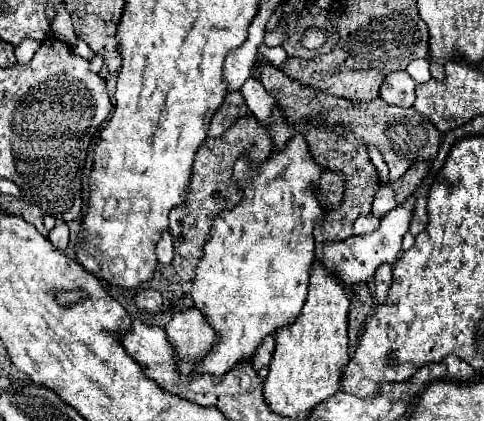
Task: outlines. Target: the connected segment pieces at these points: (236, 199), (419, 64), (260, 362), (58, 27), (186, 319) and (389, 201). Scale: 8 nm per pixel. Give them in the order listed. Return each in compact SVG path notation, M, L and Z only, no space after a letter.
M251 114L245 120L239 120L223 132L219 138L207 138L205 144L199 148L195 156L195 174L191 180L191 192L189 192L189 204L175 208L173 214L169 214L169 228L173 238L173 266L177 274L189 282L195 278L195 268L203 256L203 246L209 240L209 230L213 226L213 220L219 212L231 210L237 206L243 198L241 188L233 180L233 164L241 156L249 156L253 166L259 166L265 162L265 158L271 154L271 144L269 144L269 134L261 124L257 124L257 118Z
M423 58L423 60L413 60L413 62L409 62L407 72L409 72L409 76L411 76L417 84L425 84L427 80L431 80L429 64L427 64L425 58Z
M267 336L267 338L263 340L263 344L257 348L257 352L255 352L253 360L251 360L253 368L255 368L255 370L261 370L263 366L269 366L271 356L273 356L273 350L275 350L275 340L273 340L273 336Z
M61 2L55 6L55 18L51 22L51 30L53 30L53 36L59 38L61 42L73 46L75 44L75 32L73 32L73 26L71 26L71 14L67 10L67 6Z
M197 308L175 314L165 326L165 334L175 354L179 356L177 370L181 376L191 374L195 364L205 356L205 352L209 352L209 348L217 340L215 332L209 328L209 322Z
M381 186L381 188L377 190L377 194L375 194L371 214L377 216L377 218L381 218L381 216L385 216L387 212L391 212L395 206L397 206L397 202L395 202L393 190L391 190L389 186Z

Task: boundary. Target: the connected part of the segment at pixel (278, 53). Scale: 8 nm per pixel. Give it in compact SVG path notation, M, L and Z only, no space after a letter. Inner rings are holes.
M265 44L259 46L259 54L265 56L265 58L275 66L275 68L281 68L281 66L285 64L285 60L287 60L285 50L271 50L271 48L267 48Z

